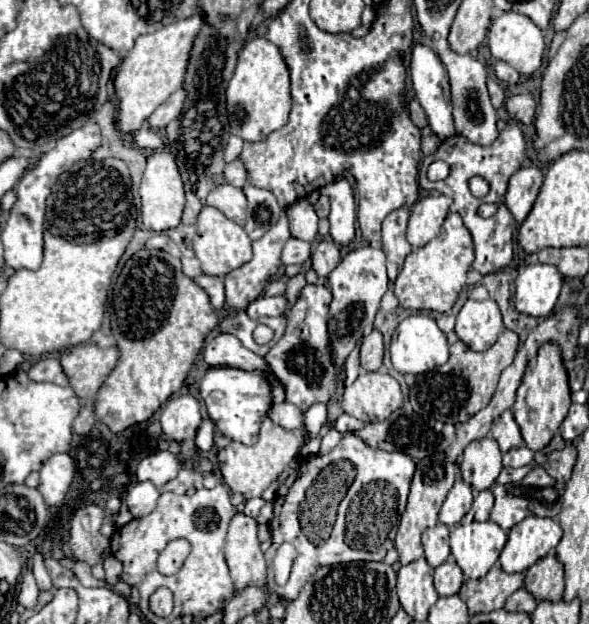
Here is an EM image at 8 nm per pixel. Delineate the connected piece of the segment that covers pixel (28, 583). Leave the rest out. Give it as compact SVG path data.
M27 568L27 572L25 572L23 578L21 578L21 590L19 590L17 600L19 600L19 604L23 604L25 608L33 608L35 602L37 602L37 594L39 594L39 588L37 588L33 570Z

